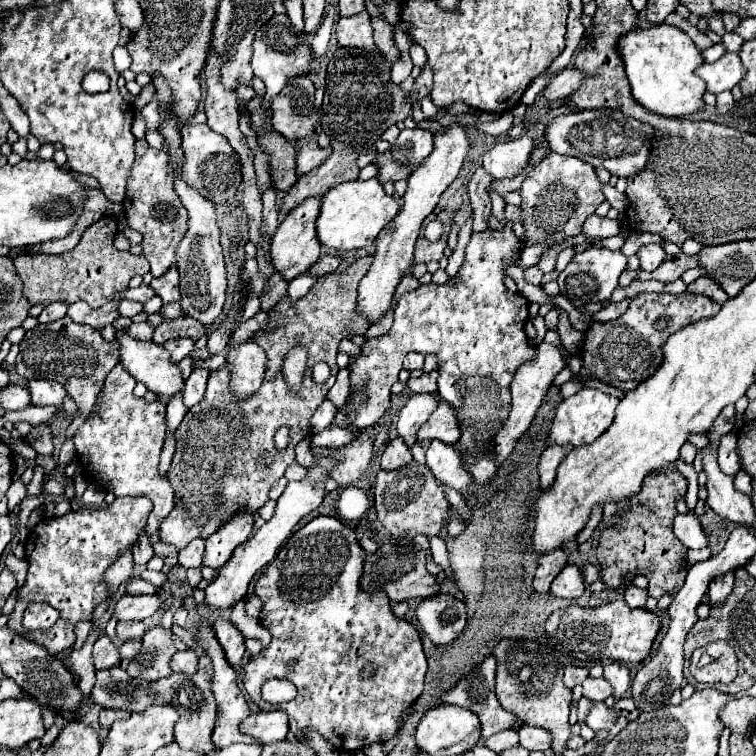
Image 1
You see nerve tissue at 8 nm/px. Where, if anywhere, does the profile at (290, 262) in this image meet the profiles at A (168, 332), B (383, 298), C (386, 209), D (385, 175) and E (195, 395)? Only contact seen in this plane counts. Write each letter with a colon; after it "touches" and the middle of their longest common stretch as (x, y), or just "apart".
A: apart
B: apart
C: touches (315, 223)
D: apart
E: apart

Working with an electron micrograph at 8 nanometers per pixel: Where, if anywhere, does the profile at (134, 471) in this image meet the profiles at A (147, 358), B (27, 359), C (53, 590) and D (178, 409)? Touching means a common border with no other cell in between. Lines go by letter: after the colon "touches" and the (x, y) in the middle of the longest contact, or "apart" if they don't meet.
A: touches (128, 371)
B: touches (104, 381)
C: touches (147, 498)
D: touches (165, 420)

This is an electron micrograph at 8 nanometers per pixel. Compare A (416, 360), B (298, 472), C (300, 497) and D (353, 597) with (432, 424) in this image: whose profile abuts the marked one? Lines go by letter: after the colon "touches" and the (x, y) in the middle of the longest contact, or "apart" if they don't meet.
A: apart
B: apart
C: apart
D: apart

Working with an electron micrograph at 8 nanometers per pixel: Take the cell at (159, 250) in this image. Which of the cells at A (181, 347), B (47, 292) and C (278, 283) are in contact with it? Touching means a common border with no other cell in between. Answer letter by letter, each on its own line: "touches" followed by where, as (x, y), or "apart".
A: apart
B: touches (147, 261)
C: apart

